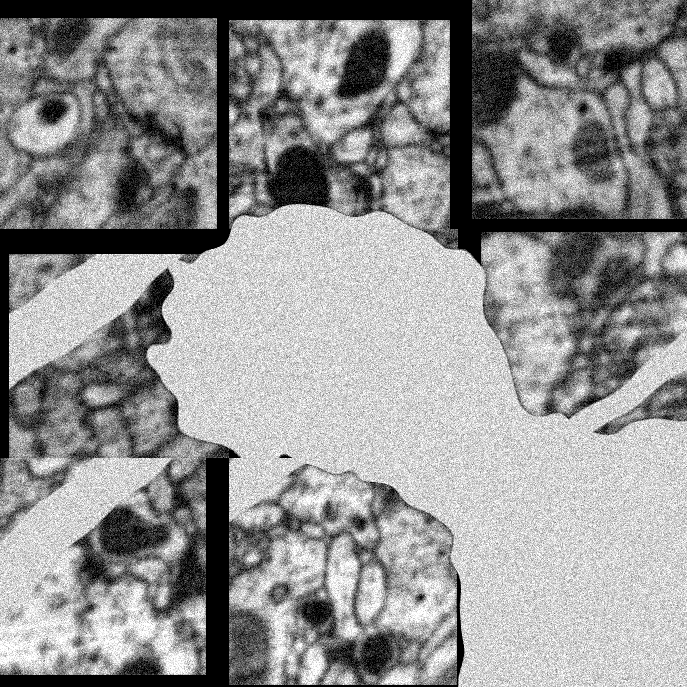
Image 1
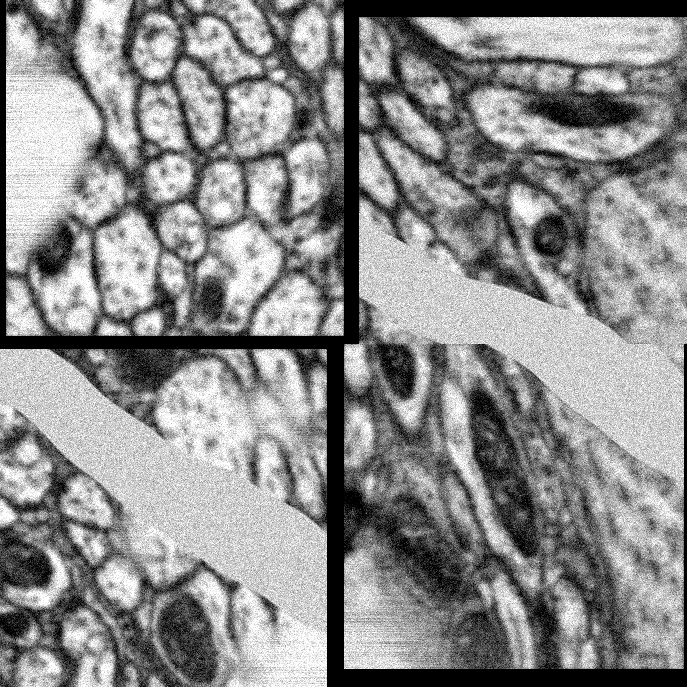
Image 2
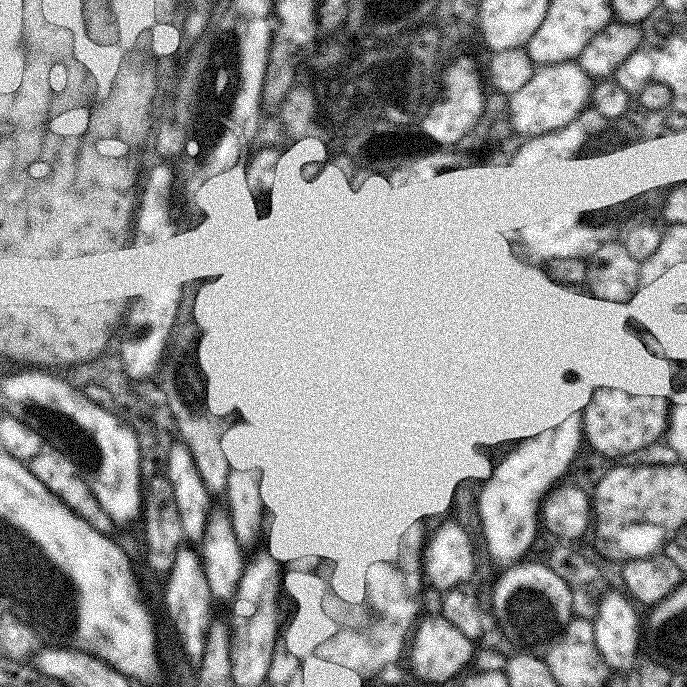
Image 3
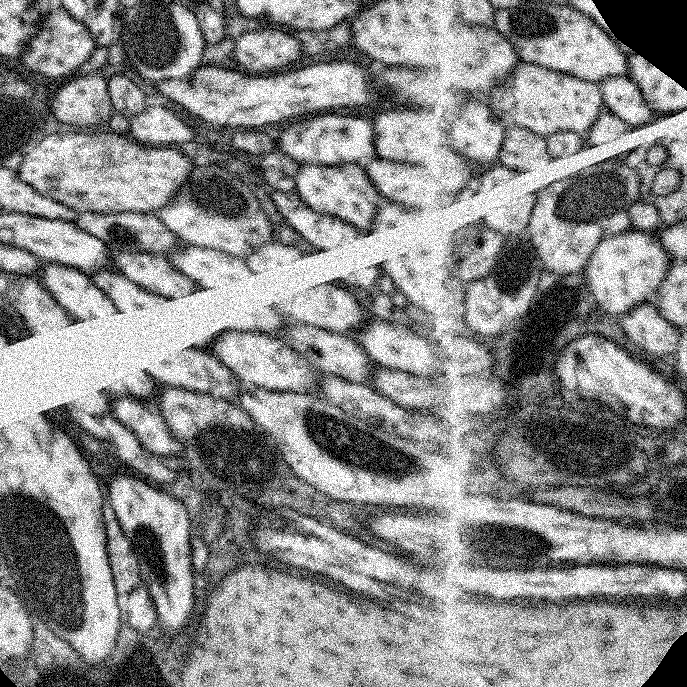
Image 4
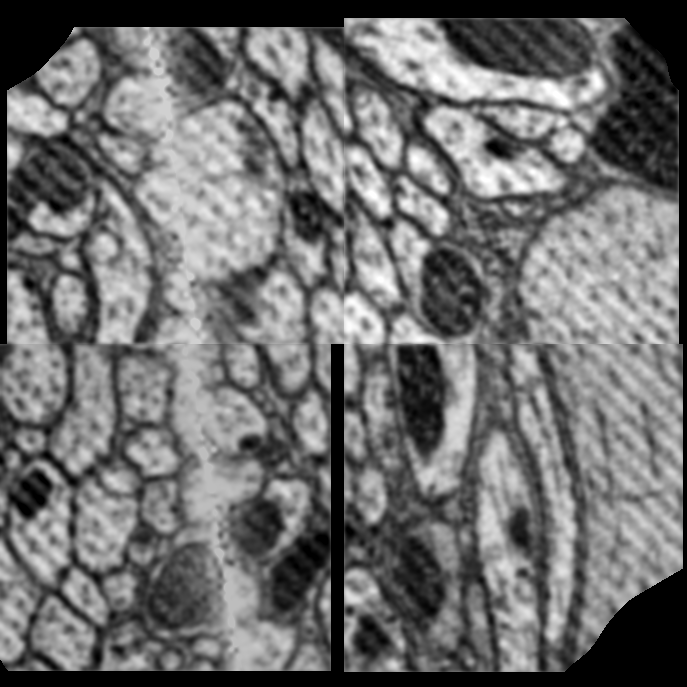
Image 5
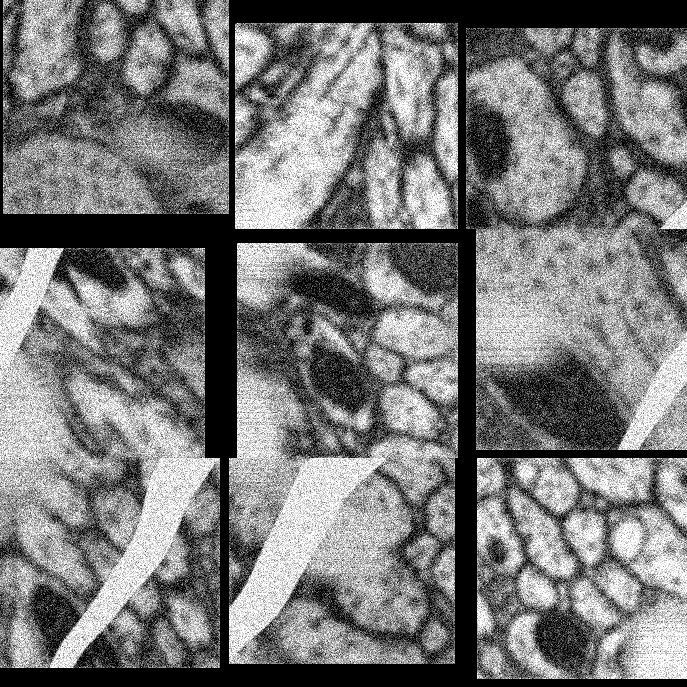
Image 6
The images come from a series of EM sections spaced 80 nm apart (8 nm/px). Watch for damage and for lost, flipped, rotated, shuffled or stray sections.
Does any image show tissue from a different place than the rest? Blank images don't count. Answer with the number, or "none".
1

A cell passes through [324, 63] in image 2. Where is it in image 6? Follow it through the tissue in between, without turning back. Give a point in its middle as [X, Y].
[191, 620]

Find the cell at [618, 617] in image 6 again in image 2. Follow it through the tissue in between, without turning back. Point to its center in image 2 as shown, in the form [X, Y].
[220, 199]

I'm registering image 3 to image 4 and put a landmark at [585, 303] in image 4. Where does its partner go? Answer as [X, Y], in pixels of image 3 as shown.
[509, 122]

